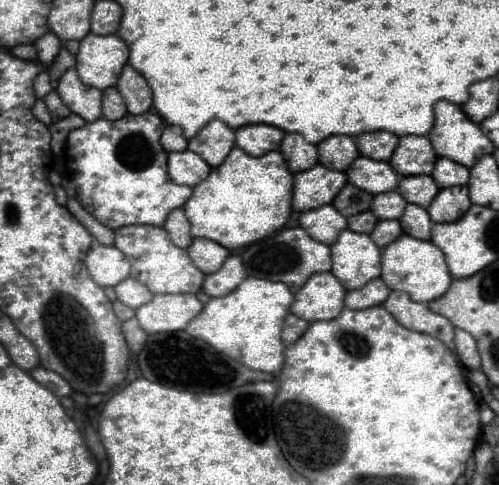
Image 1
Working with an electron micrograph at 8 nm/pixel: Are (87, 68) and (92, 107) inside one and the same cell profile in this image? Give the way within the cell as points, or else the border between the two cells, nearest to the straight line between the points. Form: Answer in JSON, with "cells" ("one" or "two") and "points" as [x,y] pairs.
{"cells":"two","points":[[75,68],[80,80],[86,86],[103,91]]}

